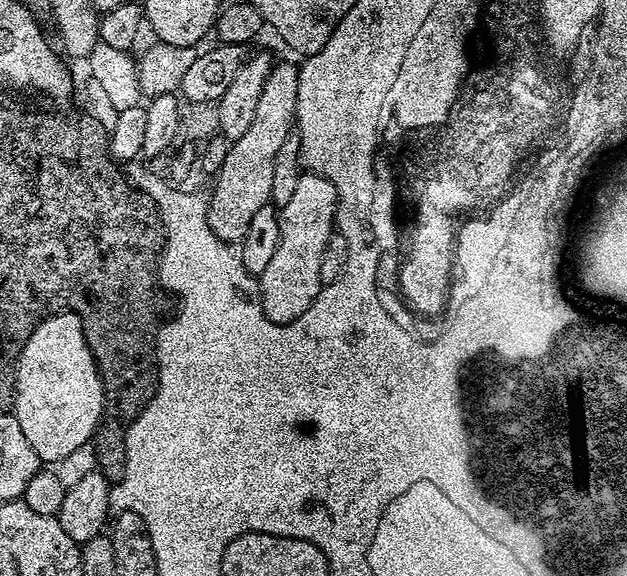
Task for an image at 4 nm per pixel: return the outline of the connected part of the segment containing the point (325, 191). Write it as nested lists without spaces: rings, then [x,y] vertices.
[[[301,174],[290,202],[286,202],[279,209],[278,250],[274,250],[273,260],[258,277],[266,318],[279,324],[289,324],[306,314],[314,298],[318,298],[322,287],[322,254],[326,250],[326,242],[334,235],[336,228],[336,202],[336,187],[326,178]]]

